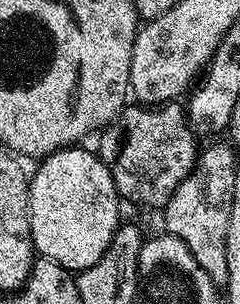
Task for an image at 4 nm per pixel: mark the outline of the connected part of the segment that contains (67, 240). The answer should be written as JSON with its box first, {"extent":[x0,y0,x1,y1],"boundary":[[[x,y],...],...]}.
{"extent":[28,145,121,273],"boundary":[[[83,145],[57,150],[40,163],[35,176],[30,176],[28,197],[31,240],[36,252],[72,273],[97,265],[121,225],[121,200],[109,169],[94,150],[86,151]]]}

